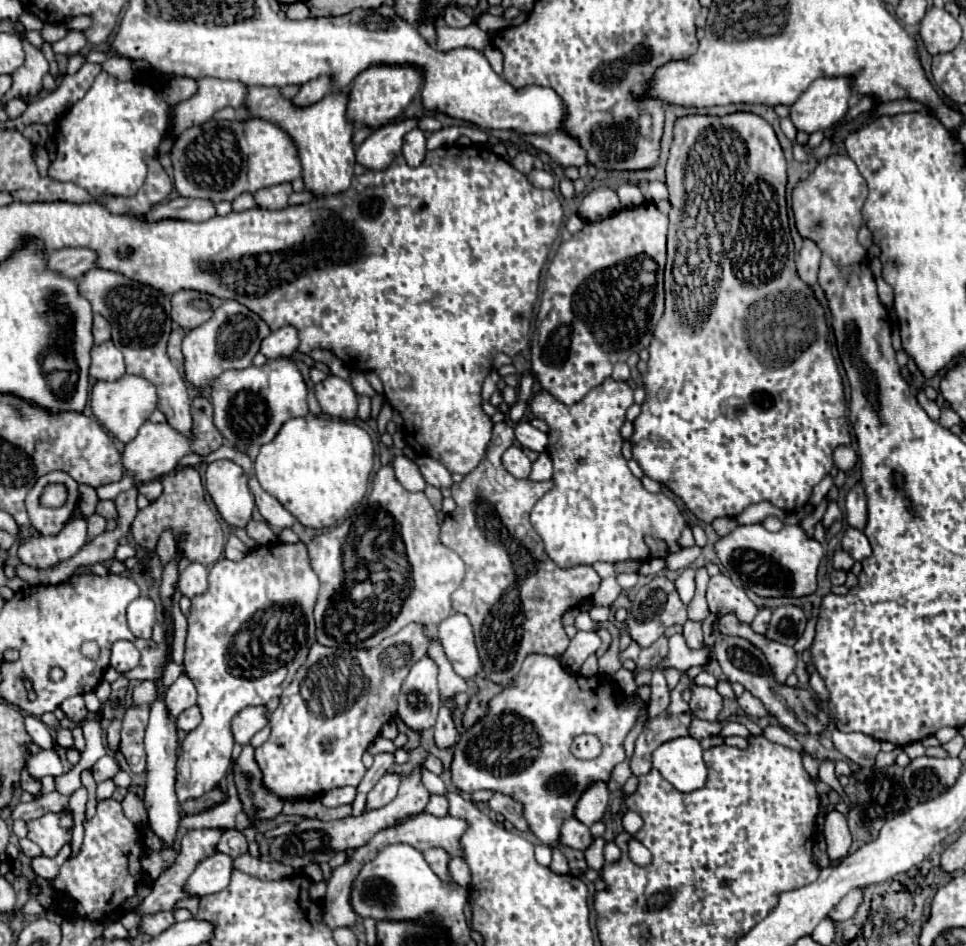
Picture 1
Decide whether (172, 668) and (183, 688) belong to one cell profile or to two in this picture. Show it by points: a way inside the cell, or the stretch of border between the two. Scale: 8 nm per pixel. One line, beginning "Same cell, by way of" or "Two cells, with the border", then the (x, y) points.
Two cells, with the border (164, 689), (170, 688), (170, 685), (173, 685), (174, 681), (177, 681), (178, 677), (183, 675)

